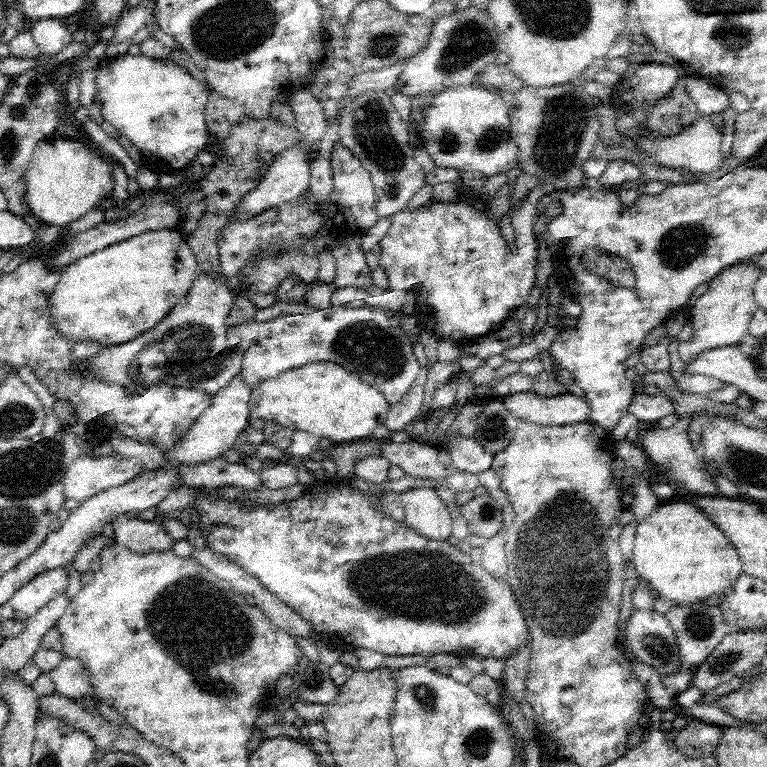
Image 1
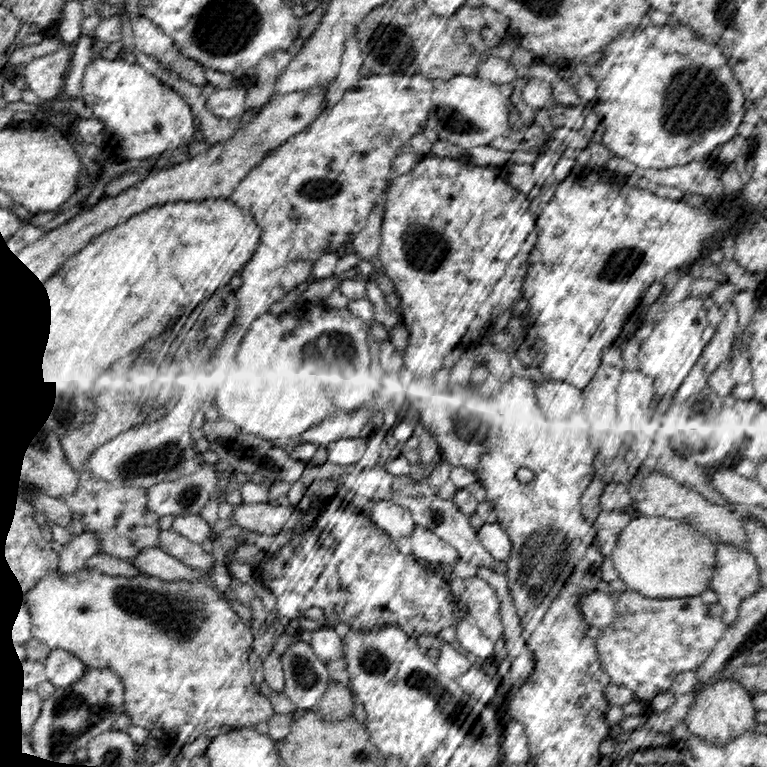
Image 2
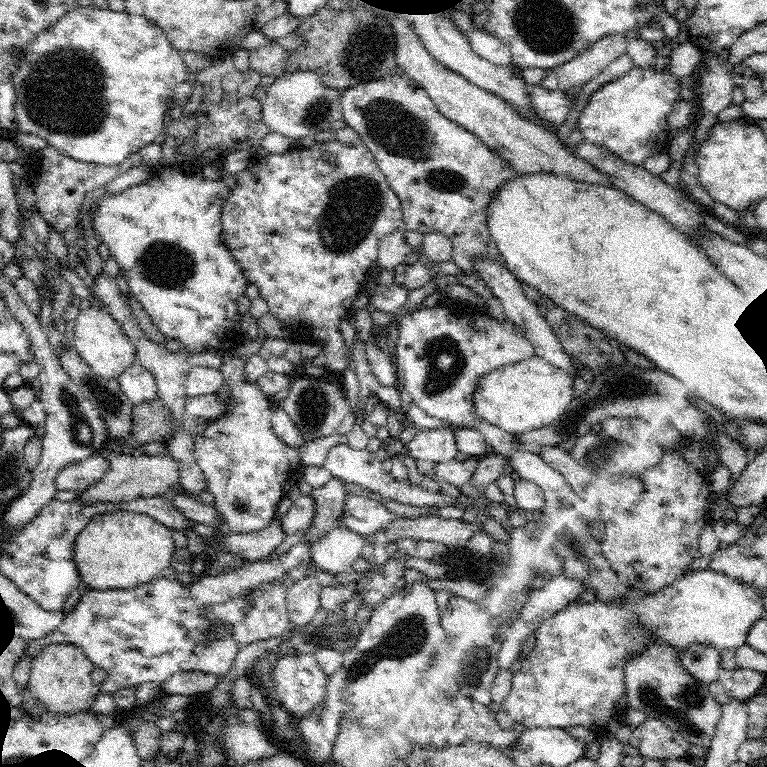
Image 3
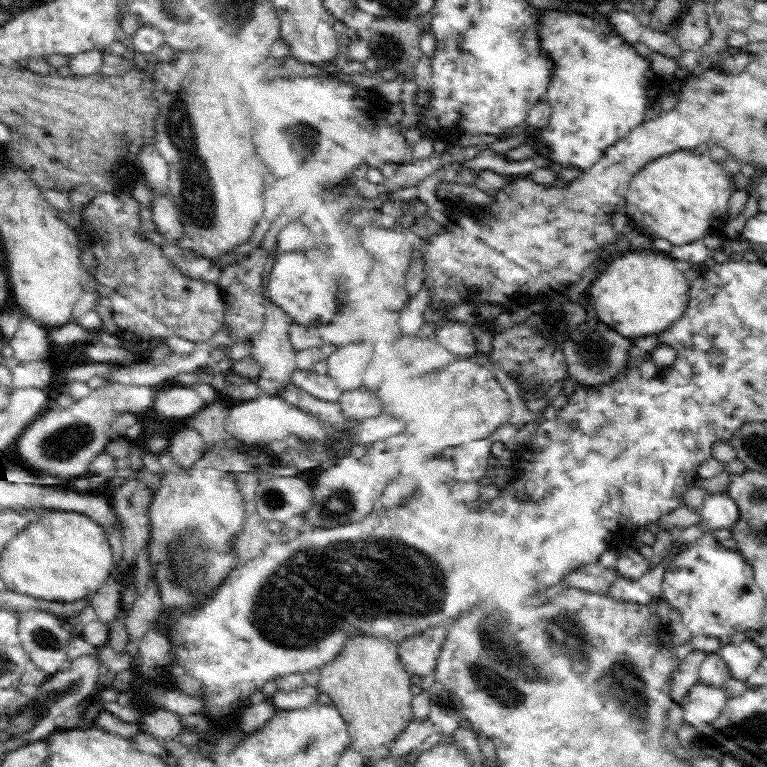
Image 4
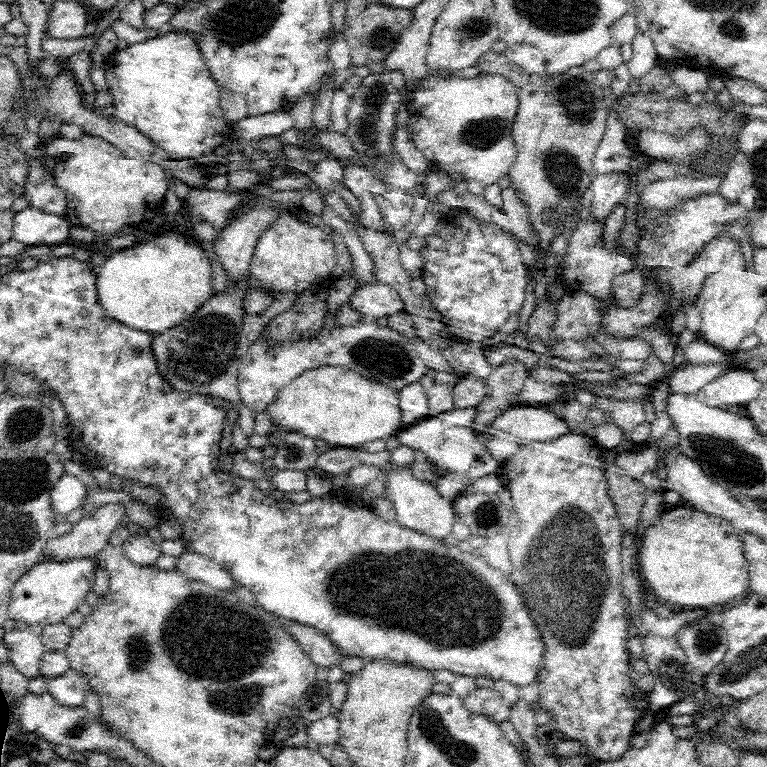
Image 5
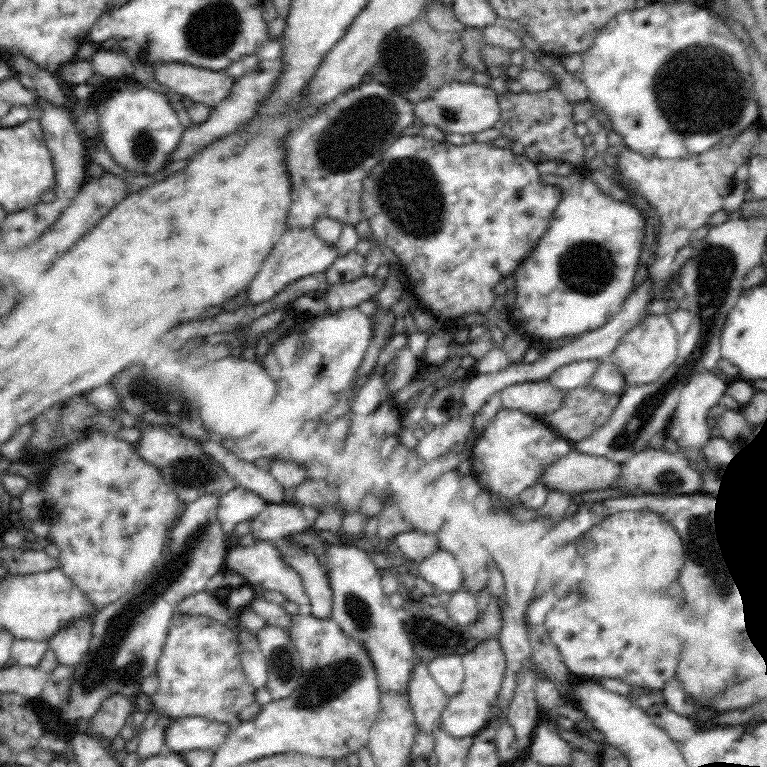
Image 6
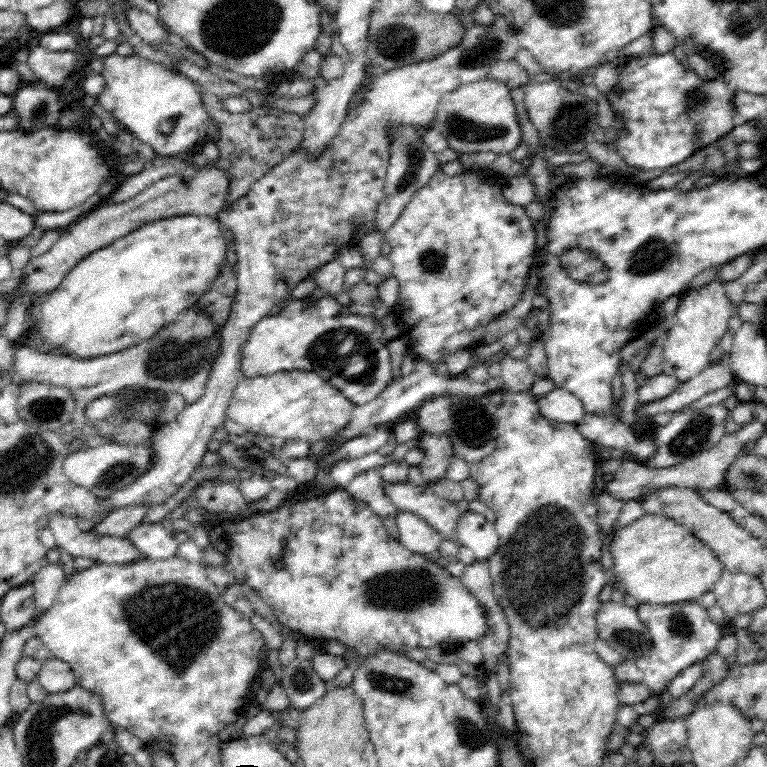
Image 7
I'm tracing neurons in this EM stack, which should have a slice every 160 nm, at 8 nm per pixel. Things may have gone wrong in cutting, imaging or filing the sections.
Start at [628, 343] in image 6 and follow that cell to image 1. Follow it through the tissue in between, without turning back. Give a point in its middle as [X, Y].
[721, 317]

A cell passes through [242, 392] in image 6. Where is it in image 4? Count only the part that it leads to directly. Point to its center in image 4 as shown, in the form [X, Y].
[448, 410]

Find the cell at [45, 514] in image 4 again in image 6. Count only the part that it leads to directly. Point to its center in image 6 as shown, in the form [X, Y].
[640, 549]

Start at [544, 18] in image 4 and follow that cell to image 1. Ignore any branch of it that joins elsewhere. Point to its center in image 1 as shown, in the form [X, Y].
[156, 102]

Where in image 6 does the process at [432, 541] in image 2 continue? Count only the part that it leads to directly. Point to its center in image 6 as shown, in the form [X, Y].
[441, 569]

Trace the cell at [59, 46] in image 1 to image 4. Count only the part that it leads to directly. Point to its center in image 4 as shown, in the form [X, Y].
[692, 32]

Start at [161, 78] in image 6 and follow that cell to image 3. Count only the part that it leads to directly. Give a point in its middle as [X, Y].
[589, 64]

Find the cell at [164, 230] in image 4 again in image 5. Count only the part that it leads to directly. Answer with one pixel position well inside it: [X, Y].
[609, 191]

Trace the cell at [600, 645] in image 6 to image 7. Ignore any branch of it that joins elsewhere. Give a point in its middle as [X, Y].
[682, 634]

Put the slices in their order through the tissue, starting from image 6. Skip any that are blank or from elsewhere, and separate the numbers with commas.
6, 3, 2, 7, 1, 5, 4

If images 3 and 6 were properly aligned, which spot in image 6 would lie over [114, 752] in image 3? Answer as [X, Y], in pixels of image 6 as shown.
[662, 760]

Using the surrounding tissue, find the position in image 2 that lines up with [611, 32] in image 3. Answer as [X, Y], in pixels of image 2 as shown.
[152, 37]

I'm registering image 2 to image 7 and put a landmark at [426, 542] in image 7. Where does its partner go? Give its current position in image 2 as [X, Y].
[433, 542]

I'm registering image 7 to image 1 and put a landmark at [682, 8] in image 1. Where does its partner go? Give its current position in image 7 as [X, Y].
[696, 3]

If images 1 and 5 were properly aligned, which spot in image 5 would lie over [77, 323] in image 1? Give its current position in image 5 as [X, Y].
[104, 320]

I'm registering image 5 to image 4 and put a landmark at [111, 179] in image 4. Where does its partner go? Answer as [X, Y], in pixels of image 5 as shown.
[650, 188]

